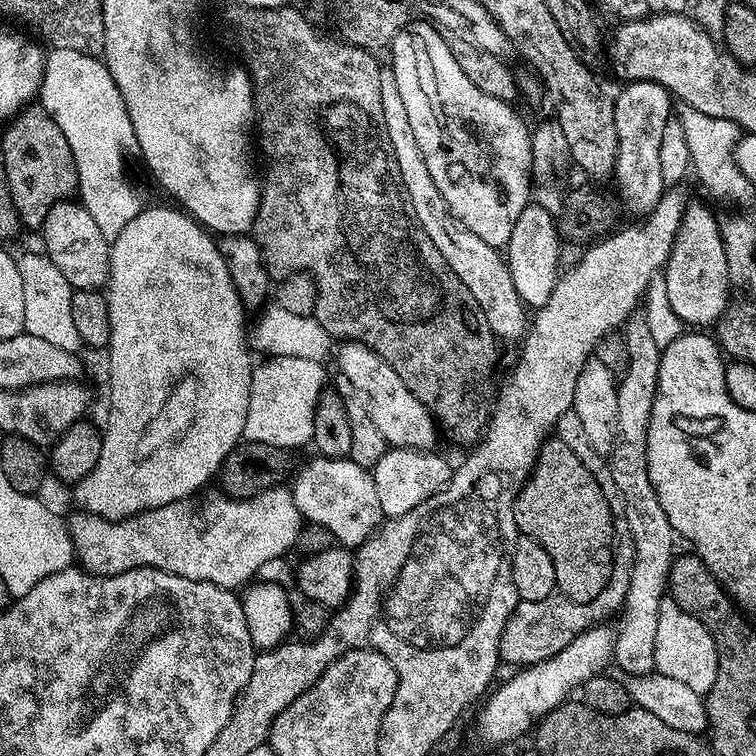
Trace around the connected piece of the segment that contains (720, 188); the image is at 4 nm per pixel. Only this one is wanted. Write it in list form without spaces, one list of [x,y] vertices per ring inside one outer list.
[[[683,105],[679,112],[678,122],[683,126],[687,149],[690,150],[692,168],[694,172],[697,172],[703,184],[720,198],[734,202],[748,201],[754,192],[754,186],[738,170],[735,155],[736,144],[742,135],[740,126],[730,119],[702,114],[701,111],[694,110],[688,105]]]

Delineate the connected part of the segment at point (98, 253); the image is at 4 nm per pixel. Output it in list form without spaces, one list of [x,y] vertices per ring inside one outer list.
[[[63,200],[61,204],[54,205],[48,221],[44,223],[42,235],[43,251],[52,259],[54,266],[66,274],[66,282],[70,282],[73,289],[95,292],[107,285],[110,274],[110,240],[102,234],[102,230],[98,230],[94,218],[90,218],[83,204]]]

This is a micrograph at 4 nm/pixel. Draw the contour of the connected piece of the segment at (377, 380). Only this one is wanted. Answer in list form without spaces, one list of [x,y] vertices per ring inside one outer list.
[[[345,339],[341,344],[344,345],[341,348],[339,345],[334,352],[334,360],[336,356],[336,364],[340,367],[339,375],[350,378],[350,386],[358,390],[366,406],[366,414],[370,414],[370,422],[378,426],[378,434],[382,434],[382,438],[386,438],[388,445],[394,448],[435,449],[438,425],[428,413],[428,408],[422,406],[410,390],[406,390],[406,382],[402,382],[392,367],[364,344],[350,339]]]

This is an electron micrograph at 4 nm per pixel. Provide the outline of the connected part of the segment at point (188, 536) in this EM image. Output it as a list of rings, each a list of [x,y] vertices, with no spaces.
[[[287,487],[268,488],[248,500],[233,500],[223,494],[204,495],[170,502],[161,508],[149,508],[128,520],[106,520],[102,516],[79,514],[70,520],[72,545],[76,548],[75,559],[79,567],[93,576],[117,576],[135,568],[157,568],[182,578],[209,580],[220,588],[240,590],[260,569],[278,561],[276,559],[283,552],[293,551],[302,517]]]

